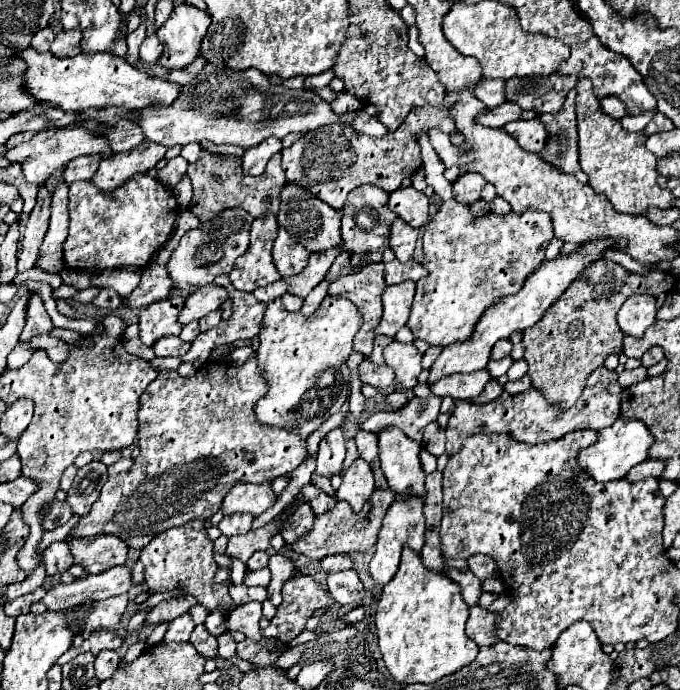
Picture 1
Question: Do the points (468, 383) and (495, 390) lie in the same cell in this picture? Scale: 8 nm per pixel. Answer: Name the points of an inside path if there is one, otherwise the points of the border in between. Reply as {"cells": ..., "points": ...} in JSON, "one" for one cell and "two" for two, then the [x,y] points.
{"cells":"two","points":[[472,400],[477,398],[477,396],[479,396],[479,394],[483,392],[483,390],[487,387],[487,384],[492,379]]}

